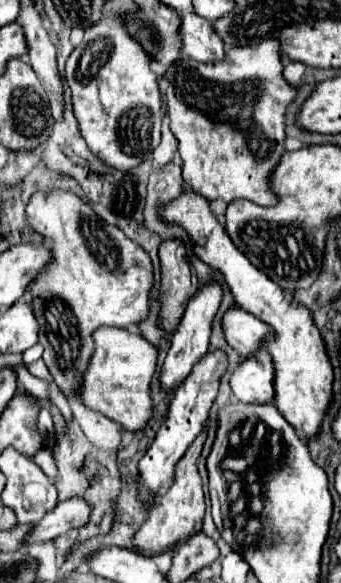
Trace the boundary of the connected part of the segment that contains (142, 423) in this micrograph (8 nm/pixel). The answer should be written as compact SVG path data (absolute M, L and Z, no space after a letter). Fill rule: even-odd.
M98 328L98 332L94 332L94 346L94 356L80 392L82 402L118 422L126 430L144 430L154 412L150 388L156 370L158 348L140 334L130 334L128 330L120 328Z

